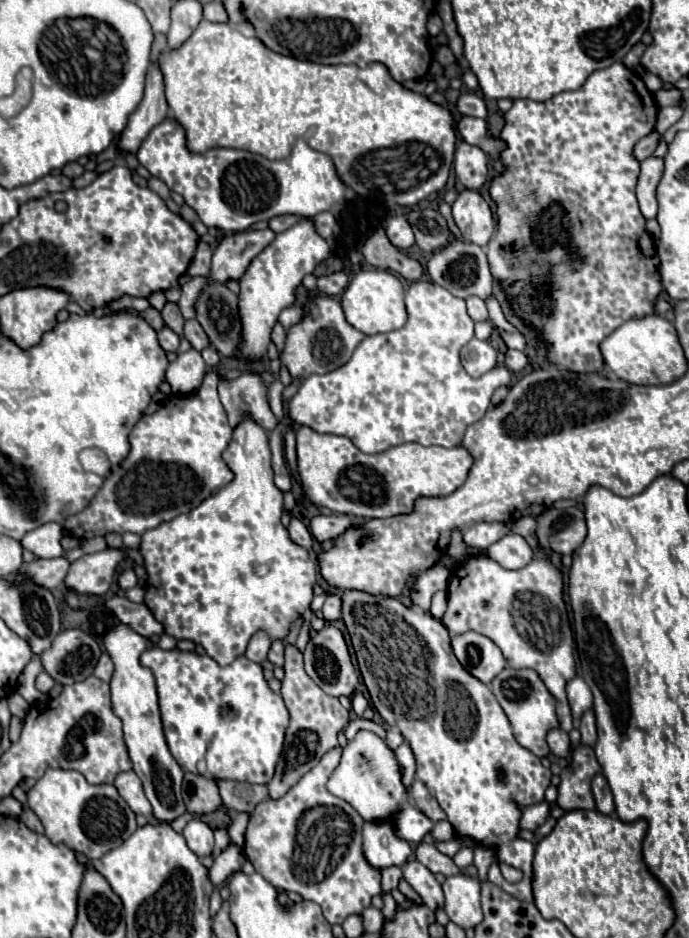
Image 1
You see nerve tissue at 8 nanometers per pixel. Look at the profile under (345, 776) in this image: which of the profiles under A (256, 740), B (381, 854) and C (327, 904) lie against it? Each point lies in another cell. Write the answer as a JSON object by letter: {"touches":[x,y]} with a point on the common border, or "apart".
{"A":"apart","B":{"touches":[393,830]},"C":{"touches":[339,796]}}

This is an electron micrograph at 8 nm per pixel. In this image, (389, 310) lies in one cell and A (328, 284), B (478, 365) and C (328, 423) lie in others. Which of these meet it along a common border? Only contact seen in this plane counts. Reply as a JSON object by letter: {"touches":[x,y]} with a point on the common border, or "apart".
{"A":{"touches":[346,287]},"B":"apart","C":{"touches":[398,328]}}

